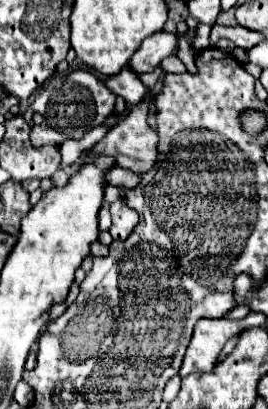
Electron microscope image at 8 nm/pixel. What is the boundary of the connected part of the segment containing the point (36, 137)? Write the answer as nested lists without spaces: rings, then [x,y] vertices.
[[[74,70],[74,72],[68,72],[66,76],[52,76],[42,84],[28,112],[24,112],[24,118],[28,116],[28,122],[32,120],[34,112],[38,112],[44,118],[40,126],[32,126],[32,132],[30,132],[32,144],[34,146],[44,146],[48,142],[62,144],[64,140],[70,140],[70,138],[76,138],[76,140],[82,138],[86,132],[100,126],[114,112],[114,102],[116,102],[116,96],[92,72]]]

